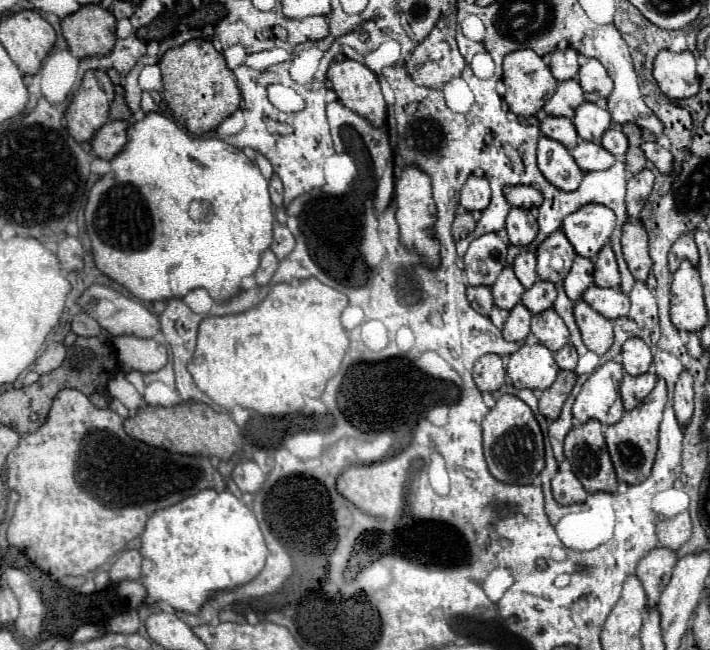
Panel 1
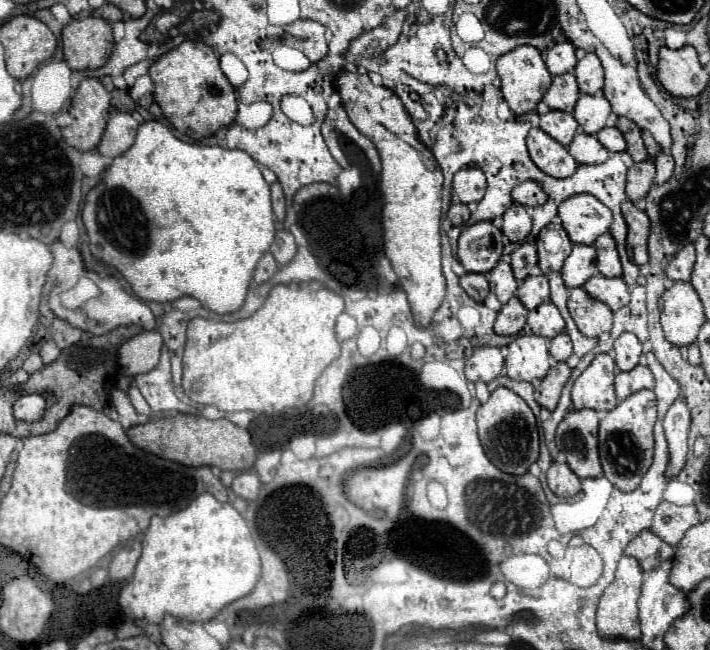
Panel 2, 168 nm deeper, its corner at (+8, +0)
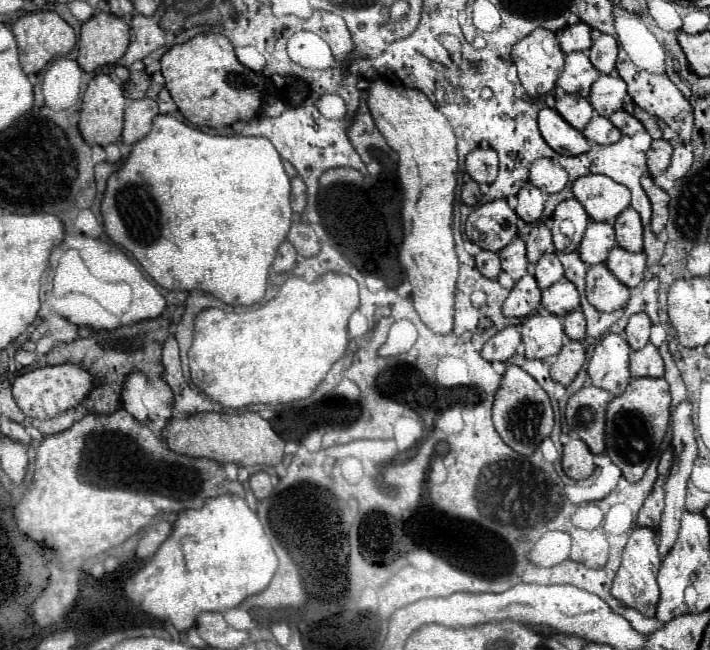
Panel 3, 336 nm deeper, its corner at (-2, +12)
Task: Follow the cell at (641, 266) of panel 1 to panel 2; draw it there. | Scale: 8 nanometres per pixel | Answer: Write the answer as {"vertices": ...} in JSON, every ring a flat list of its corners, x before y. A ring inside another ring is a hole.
{"vertices":[[629,200,621,204,623,218,627,222,627,248,631,250,633,264,647,264,647,236,649,236,649,218,645,212,637,210]]}

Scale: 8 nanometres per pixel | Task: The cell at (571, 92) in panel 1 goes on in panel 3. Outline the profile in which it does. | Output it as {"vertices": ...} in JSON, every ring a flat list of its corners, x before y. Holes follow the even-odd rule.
{"vertices":[[571,52,565,54,565,70,557,80,557,86,561,86,569,94,579,94,587,98,591,92,591,84,597,80,597,76,599,72,585,52]]}

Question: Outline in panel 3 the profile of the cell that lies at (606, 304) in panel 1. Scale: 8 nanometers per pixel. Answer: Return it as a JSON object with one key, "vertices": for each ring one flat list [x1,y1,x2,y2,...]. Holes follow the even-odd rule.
{"vertices":[[615,246,609,252,607,268,629,288,637,286,643,280,643,272,647,268,645,252,627,252,621,246]]}

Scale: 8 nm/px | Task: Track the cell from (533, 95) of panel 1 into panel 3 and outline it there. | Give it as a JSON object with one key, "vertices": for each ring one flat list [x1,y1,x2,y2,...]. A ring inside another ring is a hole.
{"vertices":[[537,28,537,30,533,30,529,36,525,36,523,40,519,40,513,46,511,58,513,58,513,64,517,66,519,82,523,84,527,96,541,98,541,96,545,96,545,94,549,94,553,90,557,78,561,76,565,54,561,52,561,46,559,46,559,40,557,40,555,32,551,32,547,28]]}

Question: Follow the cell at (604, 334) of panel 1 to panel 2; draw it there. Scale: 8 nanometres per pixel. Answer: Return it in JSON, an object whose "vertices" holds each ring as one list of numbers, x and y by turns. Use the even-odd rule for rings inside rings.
{"vertices":[[573,288,567,300,567,308,583,336,599,338,611,330,613,312,603,302,591,298,583,288]]}

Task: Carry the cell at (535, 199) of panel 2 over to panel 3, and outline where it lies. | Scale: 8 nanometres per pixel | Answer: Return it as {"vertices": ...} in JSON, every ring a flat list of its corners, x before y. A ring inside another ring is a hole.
{"vertices":[[539,158,531,164,529,182,547,194,553,194,553,192,561,192,567,186,569,176,567,170,561,168,555,160]]}

